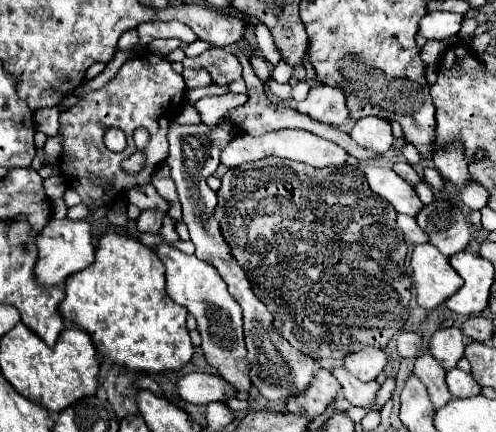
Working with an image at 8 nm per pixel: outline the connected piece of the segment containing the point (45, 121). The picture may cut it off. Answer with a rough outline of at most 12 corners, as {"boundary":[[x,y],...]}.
{"boundary":[[59,109],[35,111],[35,127],[47,137],[59,133]]}

